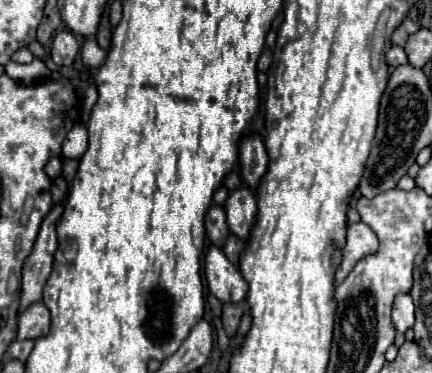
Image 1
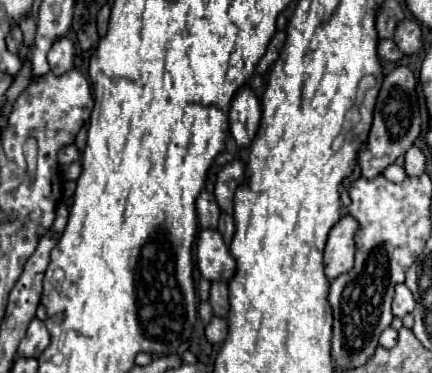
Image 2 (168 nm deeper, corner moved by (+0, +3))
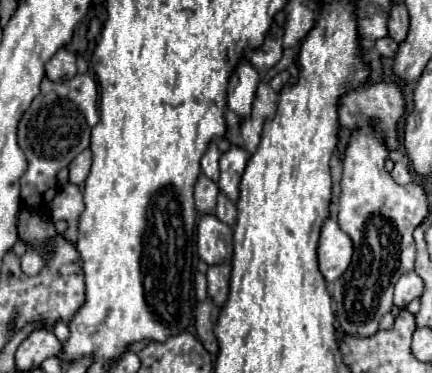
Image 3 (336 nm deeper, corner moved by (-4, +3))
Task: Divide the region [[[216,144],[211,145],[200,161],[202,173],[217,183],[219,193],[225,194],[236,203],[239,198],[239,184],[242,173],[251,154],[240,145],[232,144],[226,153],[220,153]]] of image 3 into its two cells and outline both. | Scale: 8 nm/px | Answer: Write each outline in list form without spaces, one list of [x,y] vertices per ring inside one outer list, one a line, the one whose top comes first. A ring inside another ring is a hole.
[[[216,144],[211,145],[200,161],[202,173],[214,183],[217,183],[219,179],[219,158],[221,158],[221,153],[218,149]]]
[[[232,144],[230,150],[219,158],[219,193],[225,194],[234,203],[238,201],[239,184],[250,156],[240,145]]]

